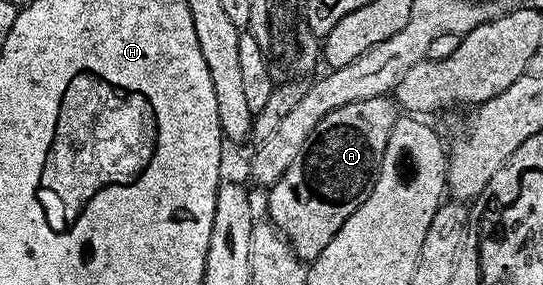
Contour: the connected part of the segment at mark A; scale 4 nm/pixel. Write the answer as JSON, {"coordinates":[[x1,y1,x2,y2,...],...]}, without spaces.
{"coordinates":[[388,95,374,99,358,99,354,103,346,103,330,111,330,115,322,118,318,127,310,131,306,143,302,143,302,151,294,155,290,167,286,167,286,171,282,171,280,178,267,190,267,220,280,230,280,234,287,239,301,261,305,263,315,261,317,255,326,247,326,243,330,243,330,239,338,235,342,223,346,223,346,219,354,215,354,211,368,196,397,116,398,106]]}

